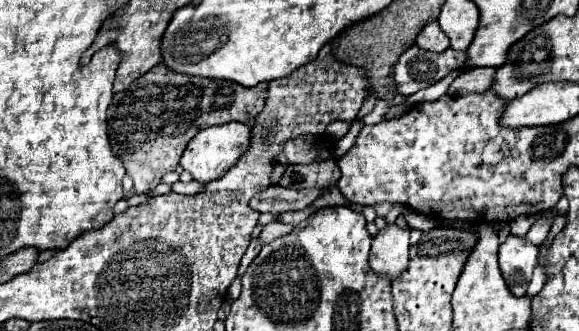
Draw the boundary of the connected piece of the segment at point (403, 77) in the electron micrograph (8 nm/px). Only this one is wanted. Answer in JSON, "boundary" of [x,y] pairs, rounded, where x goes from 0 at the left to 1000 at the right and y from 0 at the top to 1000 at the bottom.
{"boundary":[[[724,139],[703,145],[689,187],[682,193],[682,254],[686,278],[696,290],[717,284],[727,266],[737,266],[782,211],[803,211],[807,205],[807,163],[786,157],[782,145],[772,145],[762,163],[727,151]]]}

